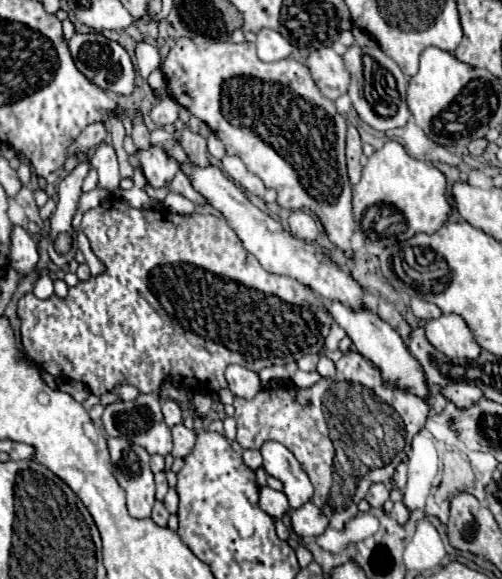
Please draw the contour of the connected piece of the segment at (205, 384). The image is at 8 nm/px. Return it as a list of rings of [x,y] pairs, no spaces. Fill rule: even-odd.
[[[107,198],[103,204],[99,204],[97,208],[89,210],[83,214],[83,222],[81,222],[81,232],[89,238],[91,242],[91,250],[95,252],[95,256],[99,256],[99,260],[103,260],[105,264],[105,274],[101,276],[93,276],[87,282],[79,282],[75,288],[69,288],[69,294],[65,300],[59,300],[57,296],[51,296],[49,300],[39,300],[35,294],[25,294],[19,300],[19,316],[23,320],[21,324],[21,342],[25,352],[31,356],[31,360],[35,360],[43,370],[47,370],[49,374],[55,376],[55,372],[59,372],[63,378],[69,380],[79,380],[85,386],[89,386],[91,394],[101,396],[105,392],[109,392],[113,386],[127,382],[137,386],[141,392],[155,392],[159,388],[161,382],[171,382],[175,386],[181,388],[189,388],[189,390],[203,390],[203,392],[217,392],[221,388],[225,388],[225,368],[229,364],[241,364],[253,372],[263,370],[265,366],[273,366],[273,364],[289,364],[295,362],[301,356],[309,354],[309,352],[321,352],[323,350],[323,342],[325,336],[329,334],[329,326],[331,326],[331,316],[325,310],[325,302],[315,296],[309,288],[303,288],[299,282],[295,282],[295,278],[285,278],[279,274],[271,274],[267,272],[259,260],[249,254],[243,244],[239,242],[237,234],[227,226],[227,220],[221,216],[213,216],[213,214],[171,214],[167,210],[137,210],[129,204],[125,204],[121,198]]]

